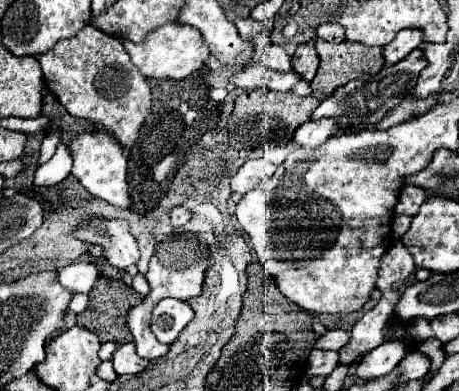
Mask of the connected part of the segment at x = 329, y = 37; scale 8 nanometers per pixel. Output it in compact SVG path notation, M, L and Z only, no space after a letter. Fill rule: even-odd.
M336 23L321 24L316 29L319 38L326 39L328 43L342 43L344 41L344 27Z

